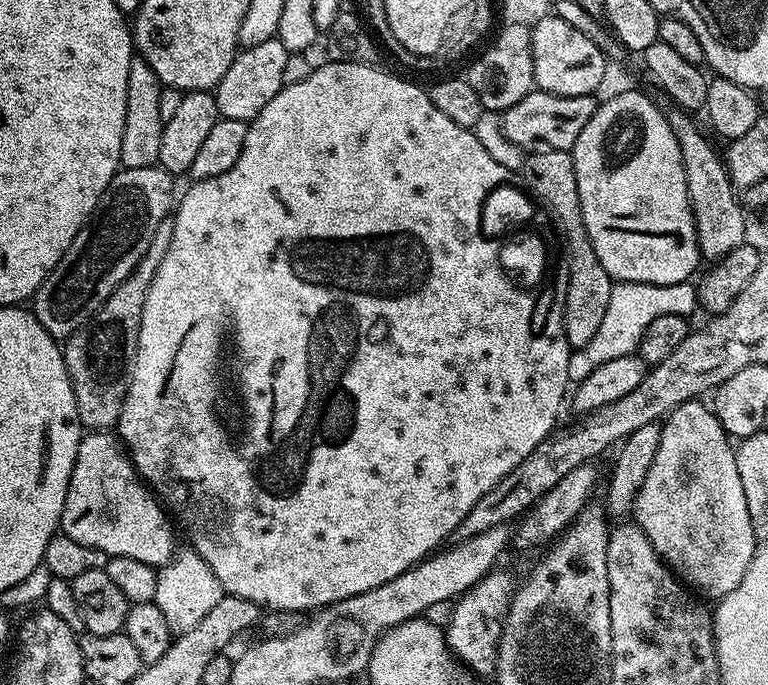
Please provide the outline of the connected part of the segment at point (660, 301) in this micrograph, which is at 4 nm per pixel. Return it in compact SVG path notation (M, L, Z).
M619 281L612 287L609 305L606 306L605 317L598 326L598 331L591 338L590 342L584 348L577 348L572 352L570 363L567 367L567 376L569 383L577 384L586 379L589 374L593 373L598 366L602 366L604 362L610 362L611 359L633 355L638 349L642 334L645 333L646 327L650 326L656 318L660 318L662 314L678 314L679 316L688 318L691 313L697 311L699 305L699 295L697 287L691 281L682 283L672 283L668 285L650 284L650 283L626 283Z

